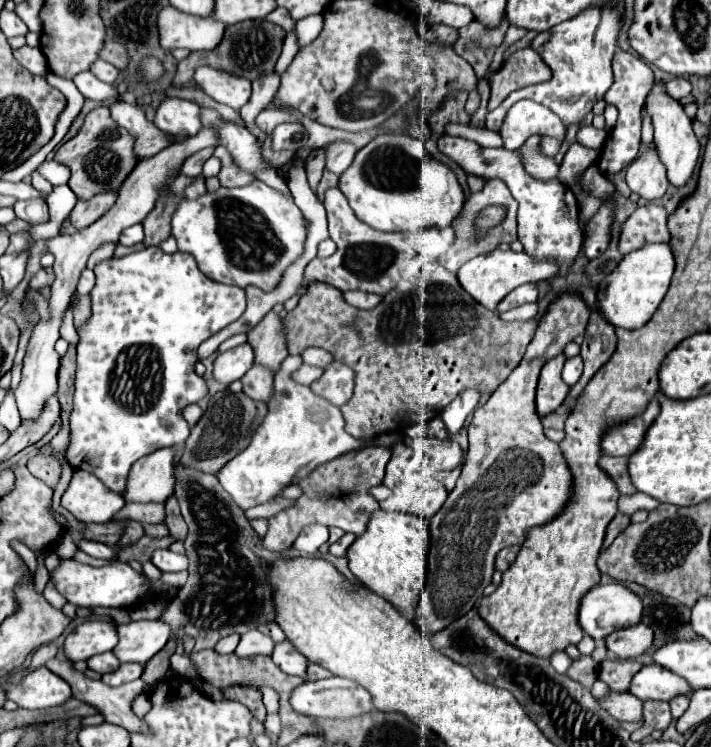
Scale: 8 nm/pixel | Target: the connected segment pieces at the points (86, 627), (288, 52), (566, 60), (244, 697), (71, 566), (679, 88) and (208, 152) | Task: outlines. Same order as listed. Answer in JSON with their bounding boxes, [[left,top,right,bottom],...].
[[64,619,118,661],[276,31,300,75],[484,7,620,131],[224,685,266,721],[52,559,188,609],[666,77,692,99],[182,147,214,177]]

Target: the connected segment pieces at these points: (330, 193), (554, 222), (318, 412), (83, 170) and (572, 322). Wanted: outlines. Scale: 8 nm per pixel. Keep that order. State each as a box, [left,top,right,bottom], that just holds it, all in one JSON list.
[[304,187,410,295],[438,135,582,279],[218,361,372,509],[54,107,138,201],[416,295,590,637]]

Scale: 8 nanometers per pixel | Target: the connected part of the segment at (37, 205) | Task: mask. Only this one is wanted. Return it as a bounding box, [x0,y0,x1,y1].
[14,199,50,223]

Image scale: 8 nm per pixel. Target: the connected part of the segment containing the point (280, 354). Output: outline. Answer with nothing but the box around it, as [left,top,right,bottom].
[248,311,288,371]

